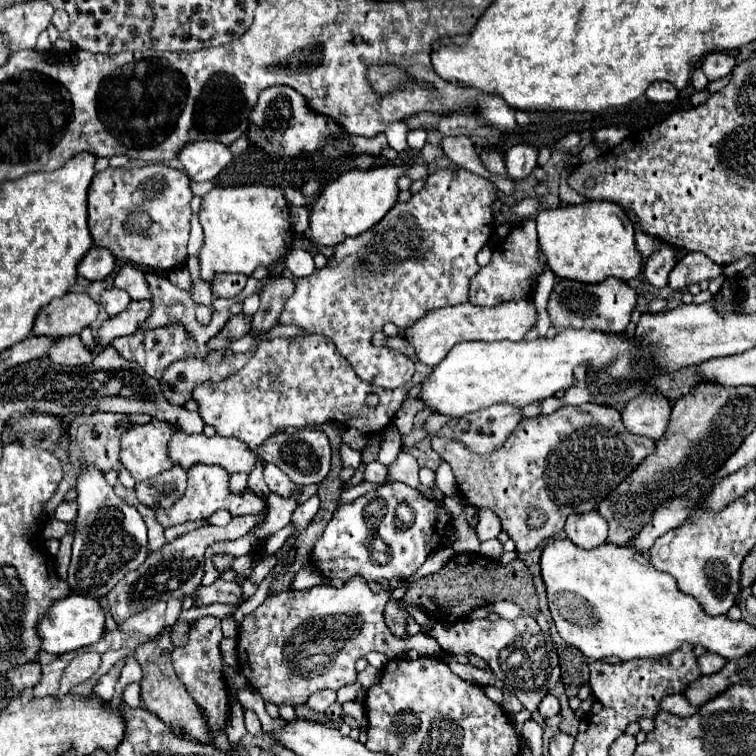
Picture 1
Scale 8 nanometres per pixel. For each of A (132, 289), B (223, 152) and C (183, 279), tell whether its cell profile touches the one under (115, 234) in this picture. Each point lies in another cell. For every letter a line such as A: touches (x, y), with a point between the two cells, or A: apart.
A: touches (130, 263)
B: touches (186, 176)
C: touches (174, 268)

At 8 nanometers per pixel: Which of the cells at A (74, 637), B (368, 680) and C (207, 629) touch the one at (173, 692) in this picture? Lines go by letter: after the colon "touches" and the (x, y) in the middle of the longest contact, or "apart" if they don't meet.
A: apart
B: apart
C: touches (191, 696)

